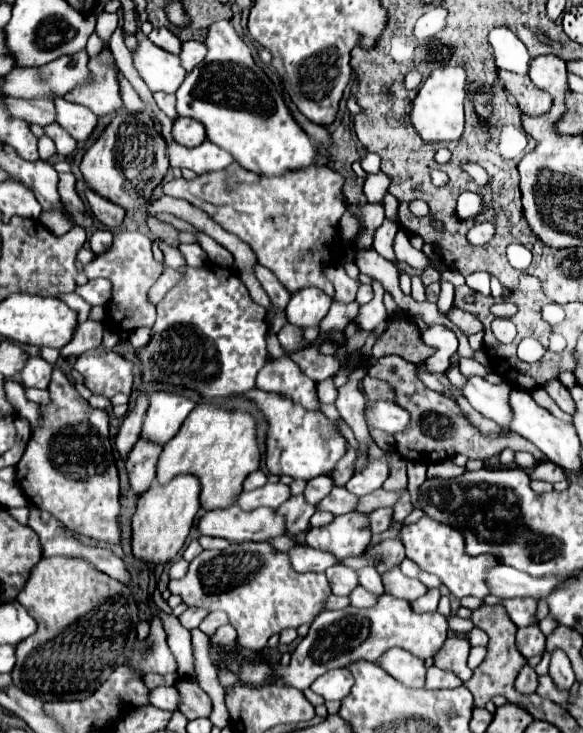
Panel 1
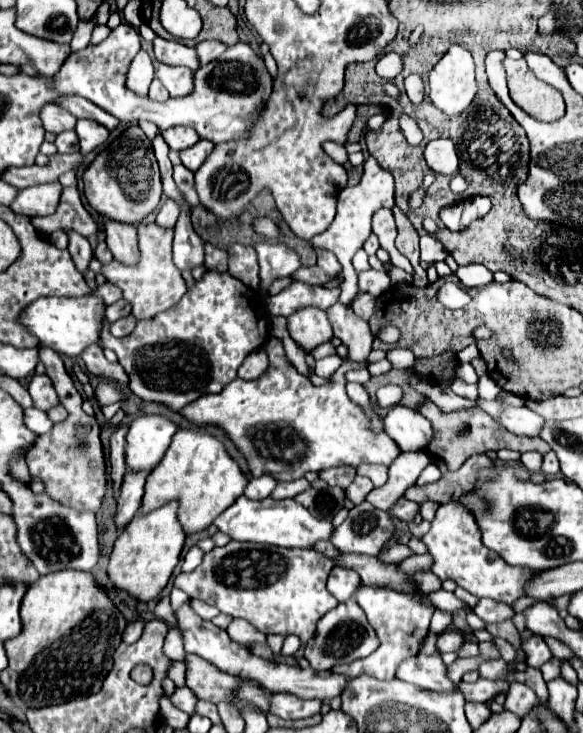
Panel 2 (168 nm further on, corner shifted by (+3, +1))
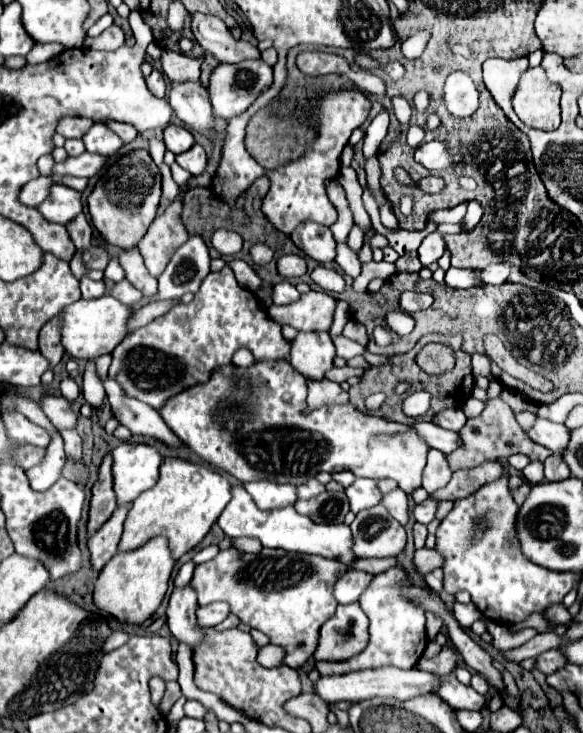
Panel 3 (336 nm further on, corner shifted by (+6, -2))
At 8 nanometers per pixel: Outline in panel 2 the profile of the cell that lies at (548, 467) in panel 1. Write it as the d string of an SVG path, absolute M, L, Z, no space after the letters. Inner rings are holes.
M549 451L549 453L543 457L543 469L541 469L541 473L549 475L549 477L555 477L555 475L559 473L559 461L557 461L557 457L555 457L553 451Z

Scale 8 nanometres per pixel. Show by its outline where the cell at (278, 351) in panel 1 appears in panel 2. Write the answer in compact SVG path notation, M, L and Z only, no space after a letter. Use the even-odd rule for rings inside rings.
M325 357L325 359L319 359L317 363L315 363L315 373L319 375L319 377L331 377L337 369L339 369L339 365L341 365L341 359L339 357Z

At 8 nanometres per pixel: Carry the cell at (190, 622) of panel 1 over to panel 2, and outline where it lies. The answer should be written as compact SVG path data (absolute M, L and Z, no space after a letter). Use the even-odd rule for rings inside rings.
M193 599L193 601L191 601L191 607L193 607L195 613L197 613L201 619L205 619L205 621L211 621L213 617L217 617L217 615L221 613L219 609L215 609L215 607L211 607L211 605L199 601L199 599Z

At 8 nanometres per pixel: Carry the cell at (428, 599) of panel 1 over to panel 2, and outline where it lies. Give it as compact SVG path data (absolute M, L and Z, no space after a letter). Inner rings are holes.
M361 587L355 593L355 601L361 605L369 623L373 625L373 629L379 637L379 647L365 659L359 659L351 665L337 665L333 669L333 673L341 673L349 679L363 675L363 673L367 673L371 677L379 677L379 679L393 679L399 663L405 661L407 657L415 657L419 653L423 635L427 635L427 631L429 631L429 621L431 621L433 609L421 605L415 597L405 597L397 591L381 589L381 587Z

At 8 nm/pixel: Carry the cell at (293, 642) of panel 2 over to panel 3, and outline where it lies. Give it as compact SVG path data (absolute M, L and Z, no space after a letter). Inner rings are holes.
M268 644L260 648L257 656L258 663L265 668L273 668L283 664L285 651L279 646Z

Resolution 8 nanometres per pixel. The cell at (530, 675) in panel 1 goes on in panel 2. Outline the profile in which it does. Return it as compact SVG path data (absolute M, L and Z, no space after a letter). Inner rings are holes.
M513 683L507 691L507 701L505 701L505 709L515 713L517 717L525 717L533 711L533 707L537 705L537 695L535 691L531 691L527 685L523 683Z

